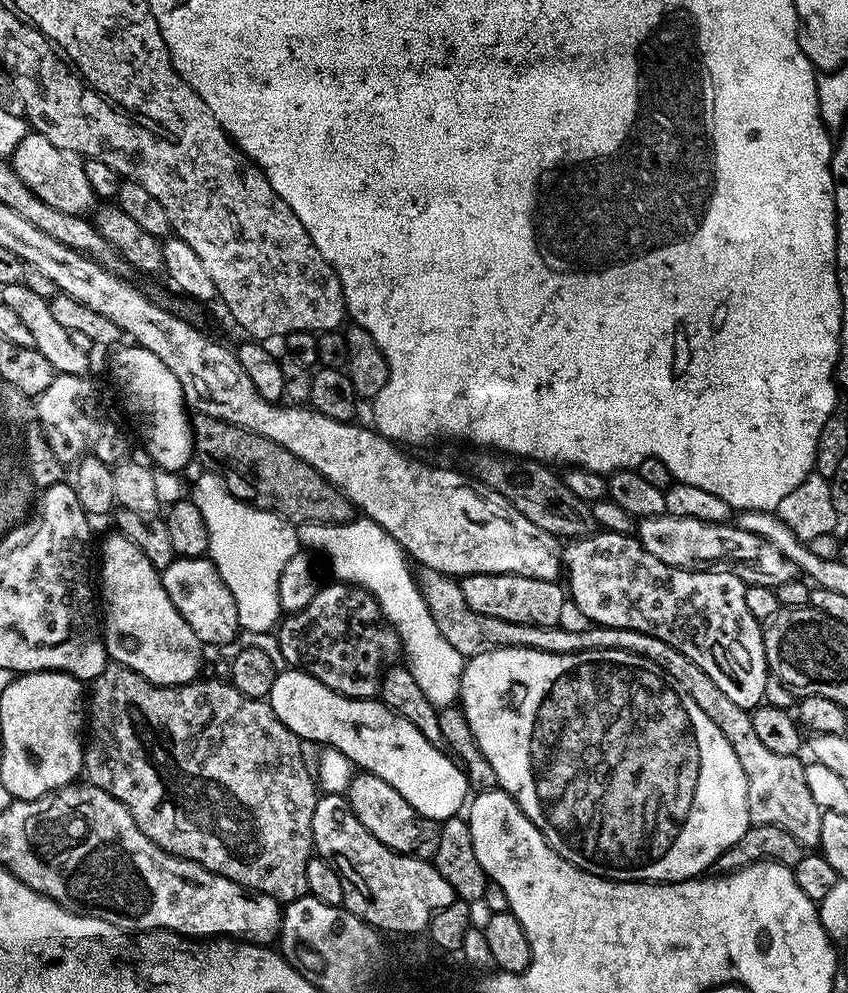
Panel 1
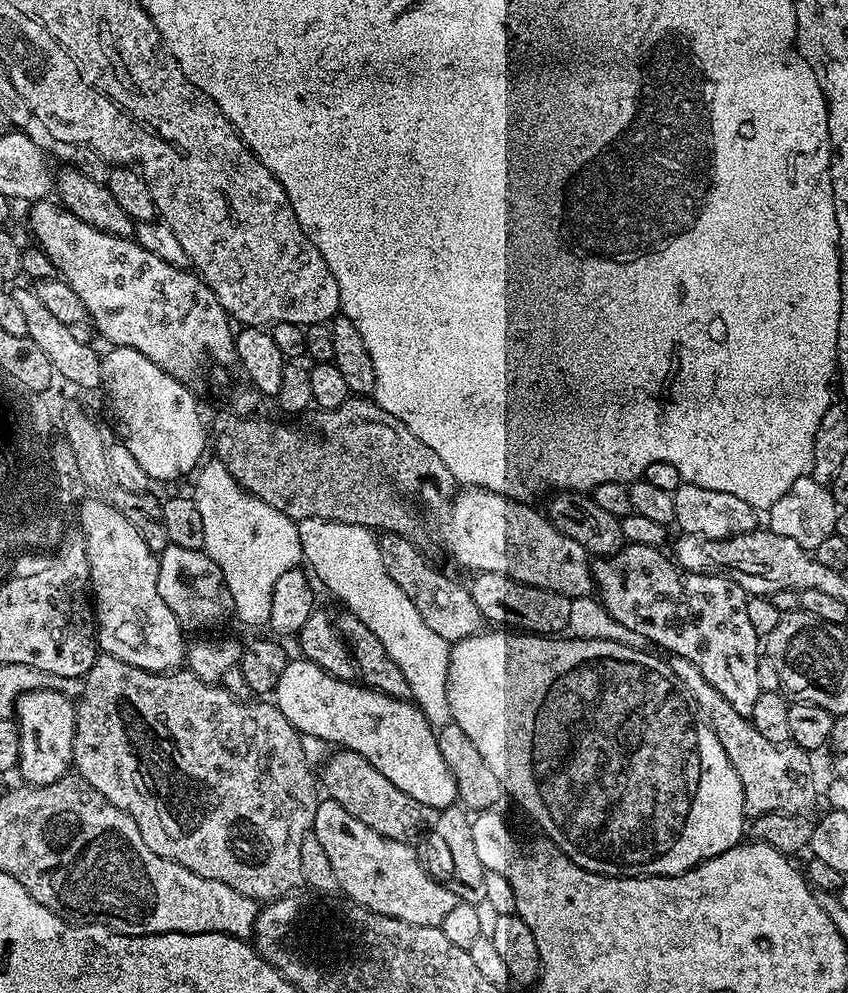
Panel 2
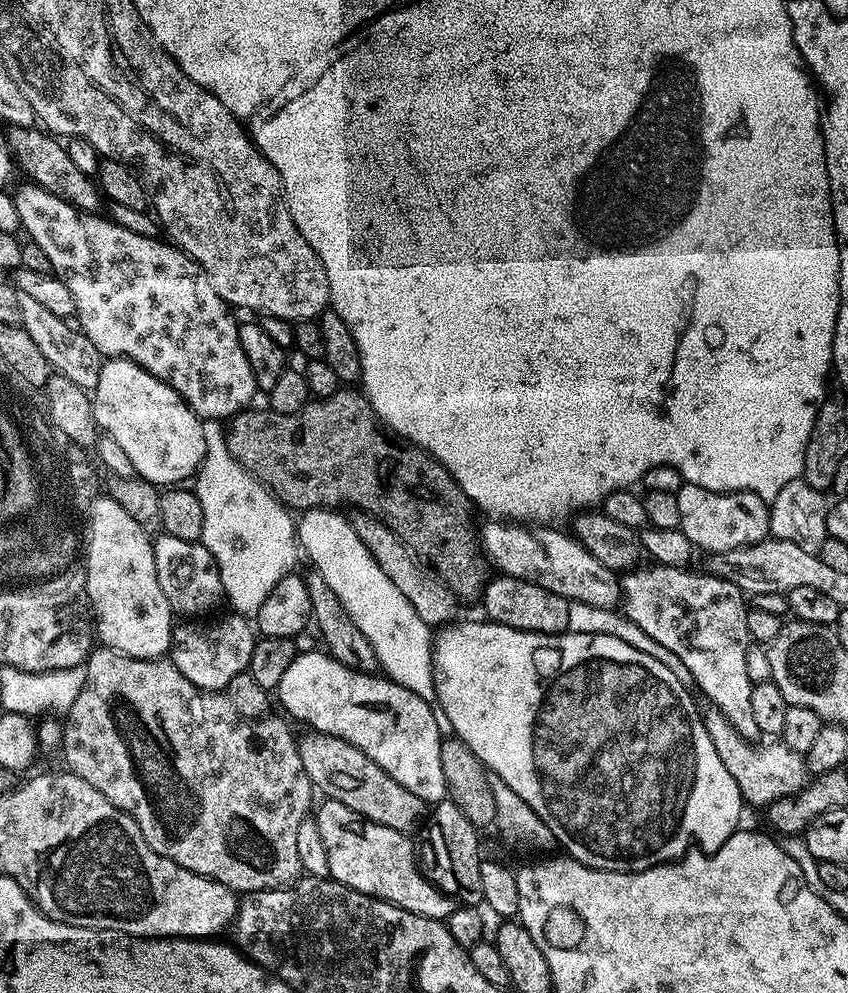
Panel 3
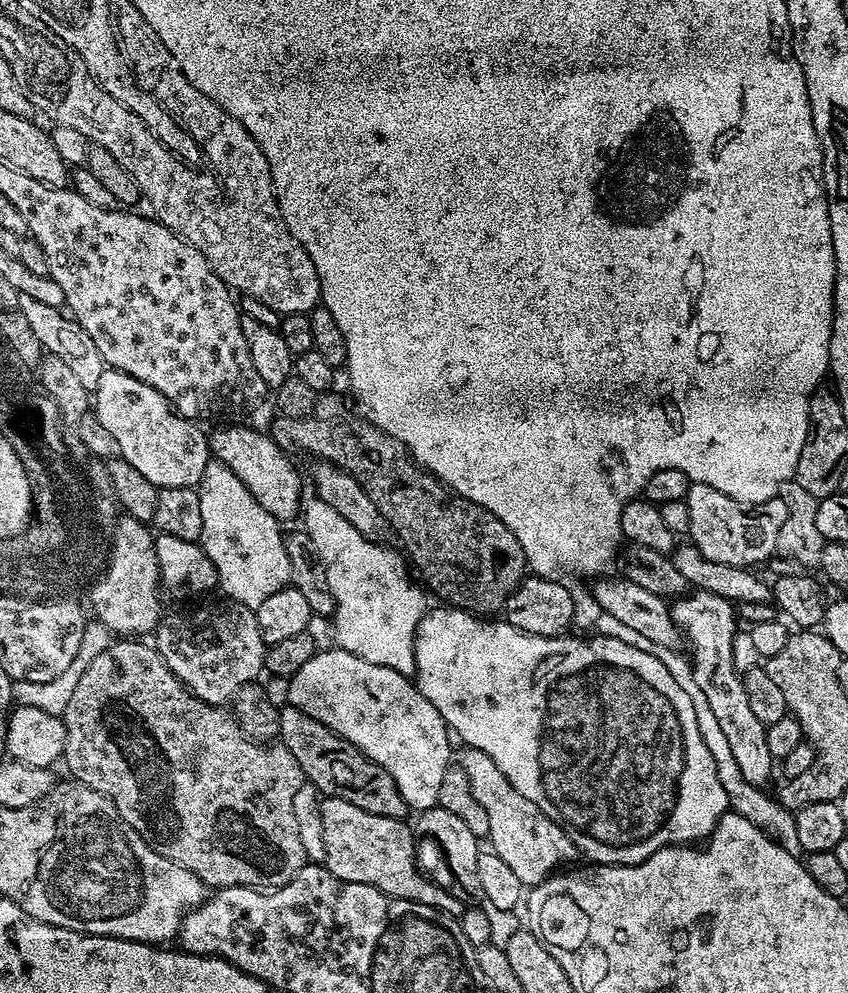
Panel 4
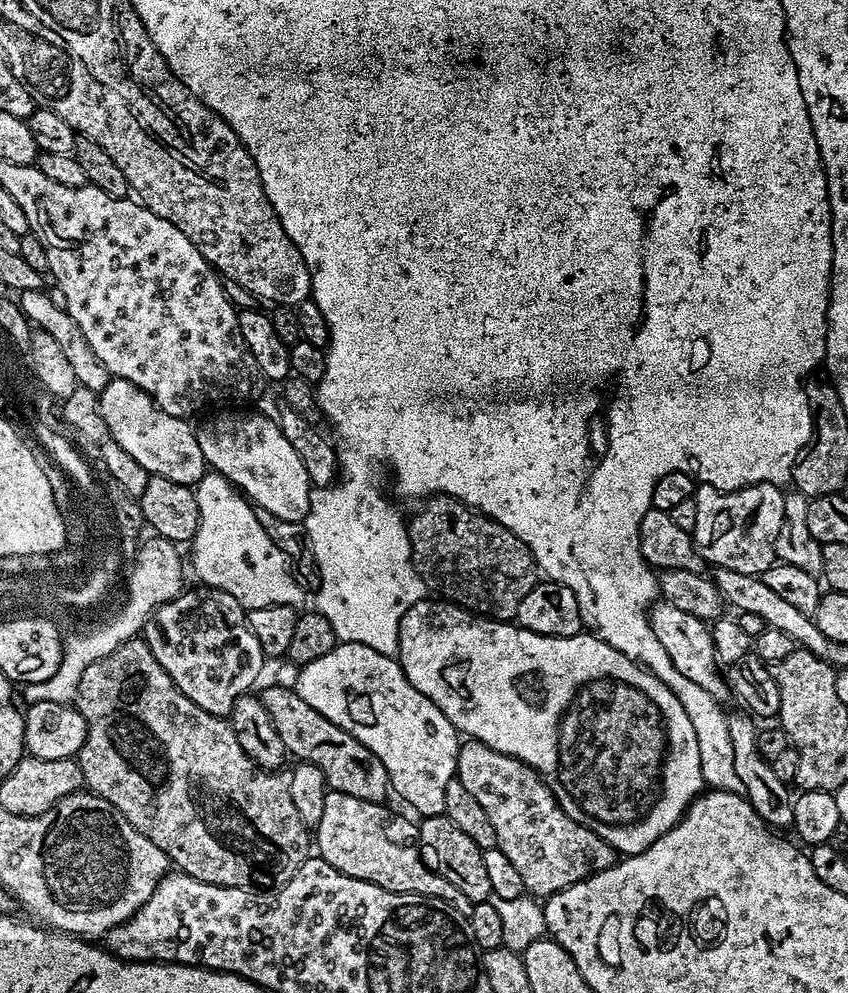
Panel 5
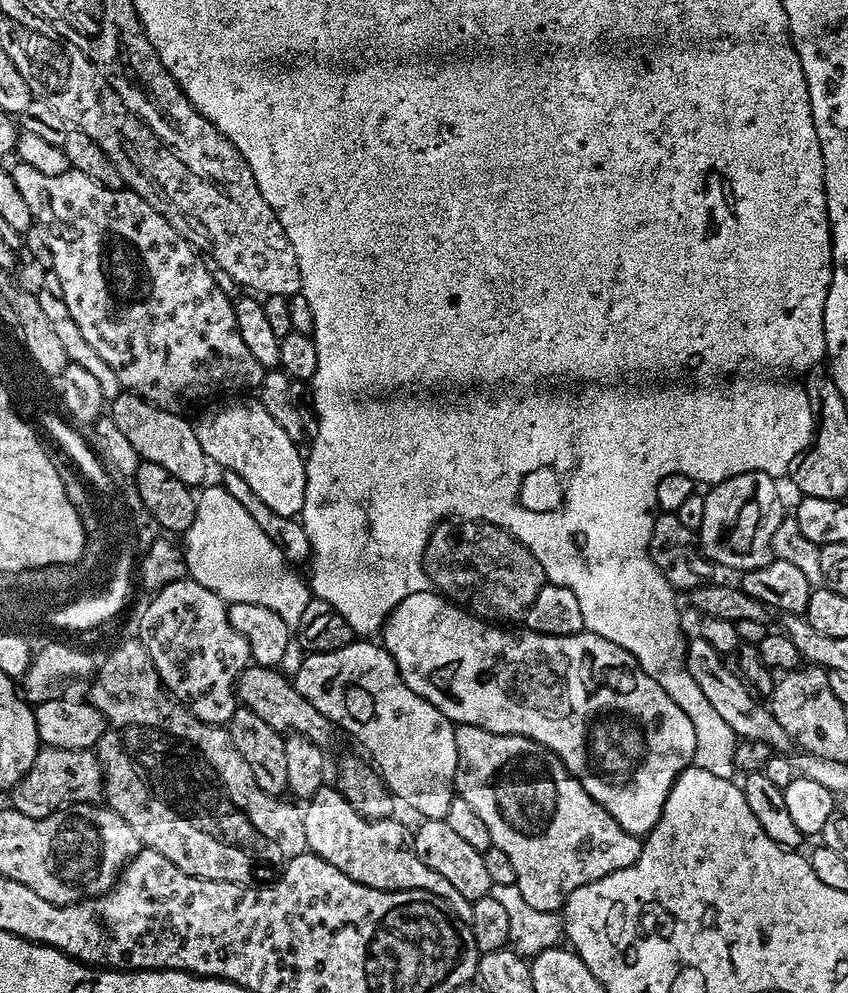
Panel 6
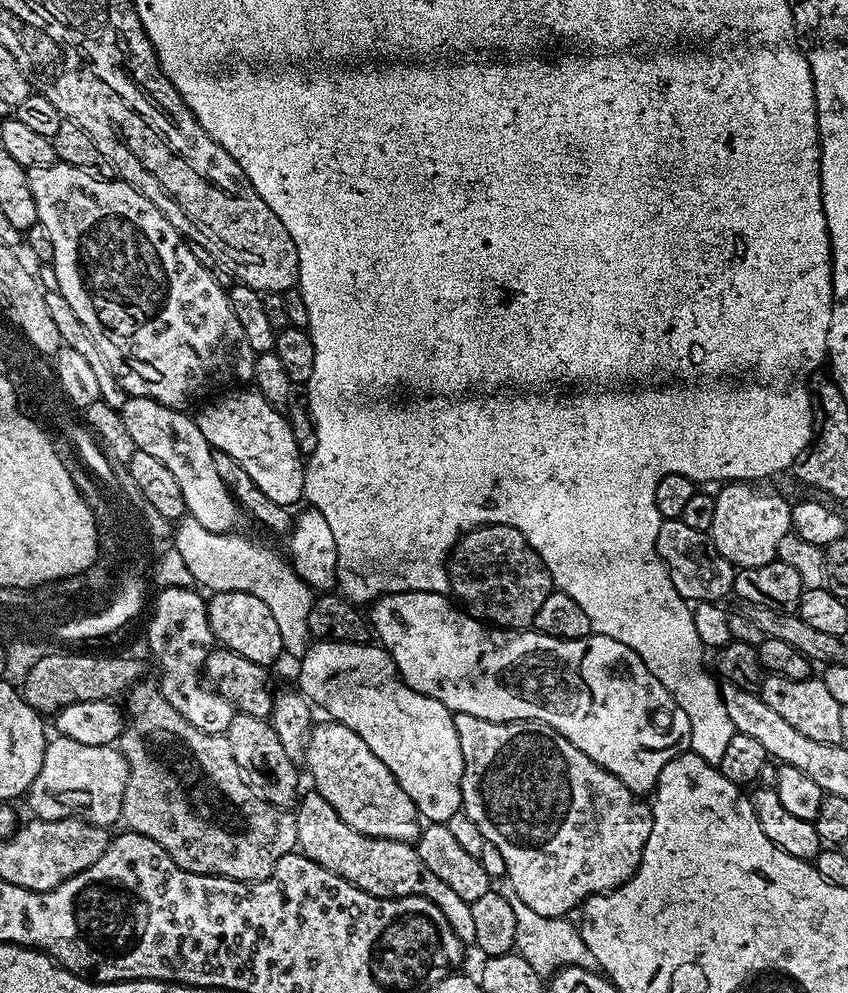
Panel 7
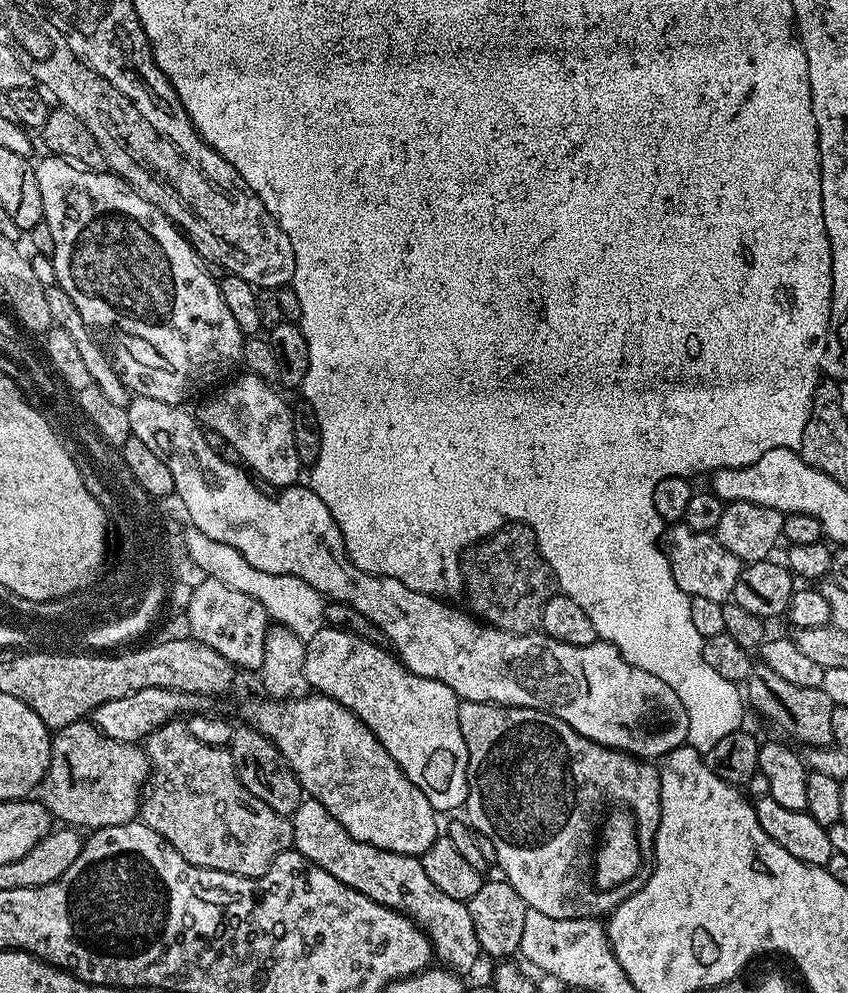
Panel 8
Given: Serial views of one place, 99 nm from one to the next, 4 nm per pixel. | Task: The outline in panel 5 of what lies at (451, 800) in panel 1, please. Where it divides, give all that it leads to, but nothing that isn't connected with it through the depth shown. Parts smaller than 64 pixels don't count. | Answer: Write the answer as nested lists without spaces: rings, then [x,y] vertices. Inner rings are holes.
[[[337,643],[330,654],[322,654],[322,658],[314,658],[314,662],[303,665],[298,674],[295,686],[296,693],[314,706],[318,714],[330,718],[334,726],[346,730],[362,746],[366,746],[386,766],[388,782],[393,793],[396,792],[421,817],[438,816],[444,811],[446,802],[446,782],[456,776],[456,756],[460,753],[461,737],[456,728],[448,721],[446,714],[423,696],[406,678],[400,668],[399,659],[378,654],[378,650],[370,650],[370,646],[361,644]]]

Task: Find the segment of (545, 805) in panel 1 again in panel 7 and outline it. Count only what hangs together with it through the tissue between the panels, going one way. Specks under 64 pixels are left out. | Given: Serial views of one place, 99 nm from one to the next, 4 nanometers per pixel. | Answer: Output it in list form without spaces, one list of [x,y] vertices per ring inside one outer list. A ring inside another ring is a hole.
[[[388,592],[385,596],[380,596],[377,600],[371,601],[372,616],[370,612],[370,623],[375,639],[379,641],[389,658],[396,663],[396,671],[400,673],[400,677],[408,683],[414,690],[418,690],[423,696],[434,698],[438,702],[442,702],[442,706],[446,706],[454,714],[461,712],[462,714],[474,714],[474,718],[486,718],[490,722],[510,722],[511,720],[541,720],[550,726],[554,726],[554,730],[558,730],[558,734],[562,734],[562,738],[570,738],[570,742],[574,742],[574,746],[578,746],[578,750],[582,750],[582,754],[586,754],[586,758],[590,758],[594,762],[598,762],[598,766],[602,766],[610,774],[614,774],[623,782],[633,794],[651,793],[656,787],[656,779],[658,774],[662,774],[662,766],[666,766],[666,762],[670,762],[680,753],[689,751],[690,748],[690,718],[686,718],[686,710],[682,710],[682,706],[678,706],[678,702],[670,695],[662,686],[662,682],[658,682],[658,678],[648,669],[642,662],[642,658],[638,658],[638,654],[634,650],[630,650],[622,642],[618,642],[614,638],[606,638],[605,636],[597,636],[595,634],[586,636],[582,640],[559,640],[553,636],[547,636],[535,630],[508,630],[489,626],[483,620],[477,620],[476,617],[468,613],[463,607],[455,606],[452,608],[453,601],[449,599],[443,592]]]

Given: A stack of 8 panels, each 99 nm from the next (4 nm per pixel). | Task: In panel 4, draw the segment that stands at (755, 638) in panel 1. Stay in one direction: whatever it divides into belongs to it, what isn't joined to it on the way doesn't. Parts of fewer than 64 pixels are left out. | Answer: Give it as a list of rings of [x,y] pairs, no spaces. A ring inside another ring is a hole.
[[[699,590],[689,591],[673,599],[670,607],[672,618],[679,626],[683,639],[692,647],[690,663],[694,682],[698,682],[698,690],[706,694],[710,711],[718,717],[722,734],[726,734],[730,750],[734,754],[734,762],[738,762],[738,770],[742,770],[742,778],[746,778],[750,786],[763,789],[764,783],[772,776],[774,761],[770,749],[766,747],[766,726],[758,722],[757,716],[750,710],[741,673],[737,672],[734,664],[734,638],[738,631],[737,609],[732,601],[718,598],[718,594]]]

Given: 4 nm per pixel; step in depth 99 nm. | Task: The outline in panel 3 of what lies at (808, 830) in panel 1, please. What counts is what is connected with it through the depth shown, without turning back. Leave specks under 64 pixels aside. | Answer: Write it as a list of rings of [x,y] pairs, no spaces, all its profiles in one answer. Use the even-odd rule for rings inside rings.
[[[719,714],[703,717],[706,730],[710,734],[710,742],[714,742],[714,750],[718,750],[718,758],[722,758],[722,766],[730,770],[730,778],[738,782],[738,790],[745,801],[767,806],[778,798],[786,798],[804,787],[809,779],[808,769],[804,766],[804,758],[794,754],[785,744],[768,742],[765,748],[756,748],[753,741],[742,738],[730,722]]]

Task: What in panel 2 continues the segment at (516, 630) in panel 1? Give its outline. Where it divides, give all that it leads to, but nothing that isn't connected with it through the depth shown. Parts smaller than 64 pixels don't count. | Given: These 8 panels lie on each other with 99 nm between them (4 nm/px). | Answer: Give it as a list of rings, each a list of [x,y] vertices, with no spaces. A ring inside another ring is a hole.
[[[384,534],[379,537],[380,553],[382,554],[382,566],[386,566],[386,574],[394,578],[398,590],[414,602],[414,610],[422,614],[422,622],[438,634],[438,638],[449,642],[455,642],[475,636],[478,632],[485,631],[486,621],[484,616],[474,606],[474,598],[467,587],[464,588],[456,580],[451,580],[444,572],[428,565],[428,560],[415,548],[411,539],[395,534]]]

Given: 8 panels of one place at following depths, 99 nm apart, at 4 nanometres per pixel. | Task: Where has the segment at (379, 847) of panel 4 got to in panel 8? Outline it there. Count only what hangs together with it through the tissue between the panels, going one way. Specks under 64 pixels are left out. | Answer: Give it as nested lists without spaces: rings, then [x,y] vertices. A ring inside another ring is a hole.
[[[311,798],[301,799],[298,810],[290,819],[295,851],[314,862],[314,866],[322,866],[326,874],[334,874],[338,882],[350,886],[358,894],[366,894],[366,898],[413,920],[427,936],[435,959],[441,965],[447,966],[453,973],[465,974],[482,960],[478,934],[474,934],[474,922],[467,903],[450,898],[450,894],[442,894],[442,890],[426,878],[426,870],[422,870],[417,857],[358,842],[328,813],[322,802]]]

